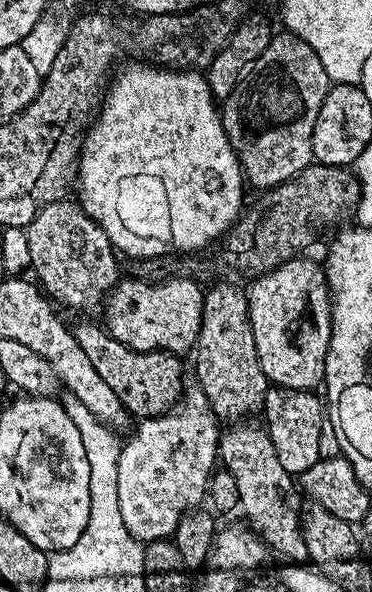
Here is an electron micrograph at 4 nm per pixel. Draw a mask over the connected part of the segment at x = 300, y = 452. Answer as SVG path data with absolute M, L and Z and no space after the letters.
M272 386L266 392L264 409L264 427L270 433L272 446L276 446L276 458L280 458L280 466L292 474L300 474L308 470L320 458L320 434L324 419L324 400L313 391L292 390Z

